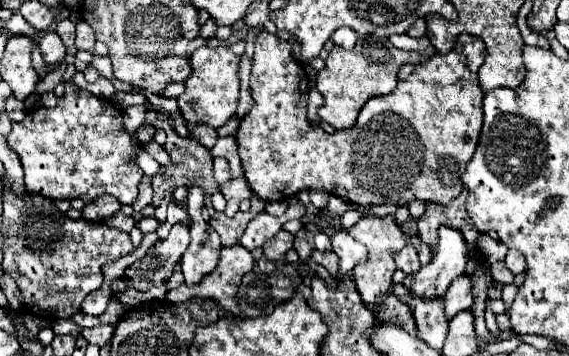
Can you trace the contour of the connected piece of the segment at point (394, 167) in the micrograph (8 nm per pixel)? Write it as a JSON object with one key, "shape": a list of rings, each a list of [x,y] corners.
{"shape":[[[266,29],[256,37],[254,41],[254,57],[252,57],[252,77],[250,77],[250,95],[254,99],[254,105],[250,107],[250,111],[246,113],[246,117],[240,121],[240,127],[238,127],[238,133],[236,133],[236,143],[238,143],[238,155],[240,155],[240,161],[242,161],[242,167],[244,167],[244,177],[252,189],[254,195],[258,195],[260,199],[264,201],[286,201],[290,197],[294,197],[298,191],[302,189],[324,189],[328,191],[330,195],[336,195],[336,197],[342,197],[344,201],[350,201],[350,203],[358,203],[358,205],[382,205],[382,203],[388,203],[388,201],[394,201],[396,205],[406,205],[408,201],[412,199],[418,199],[418,201],[424,201],[424,203],[442,203],[442,205],[448,205],[460,191],[462,191],[462,173],[464,173],[464,165],[468,163],[468,159],[472,159],[472,149],[476,149],[476,141],[480,137],[480,125],[482,125],[482,99],[484,99],[484,91],[480,89],[478,85],[478,69],[482,67],[484,59],[486,59],[486,45],[476,39],[474,35],[460,35],[456,39],[456,45],[450,53],[446,55],[432,55],[428,59],[424,59],[422,63],[418,65],[404,65],[400,71],[398,71],[398,85],[396,89],[390,93],[390,95],[382,95],[382,97],[372,97],[360,111],[358,115],[358,121],[352,129],[346,129],[346,131],[334,131],[332,135],[328,135],[324,129],[320,127],[312,127],[308,117],[306,117],[306,103],[308,103],[308,77],[306,77],[306,71],[304,67],[300,65],[300,61],[296,61],[292,57],[292,45],[278,37],[278,35],[272,35],[268,33]]]}

